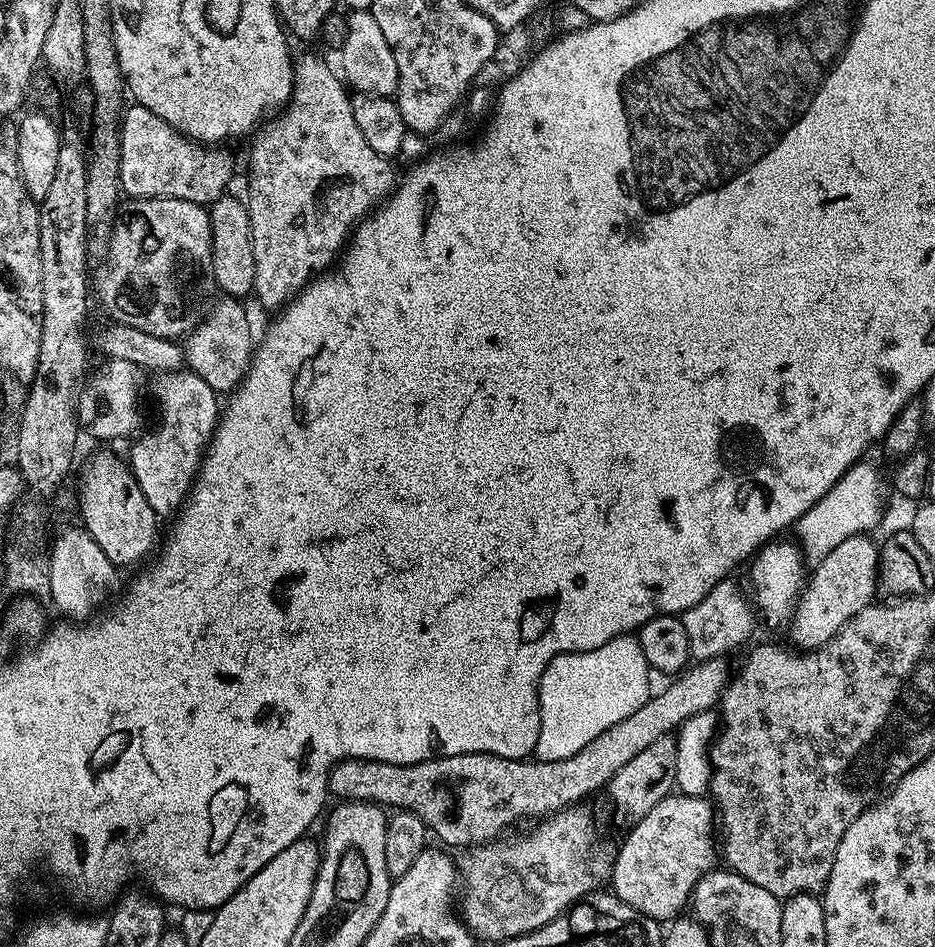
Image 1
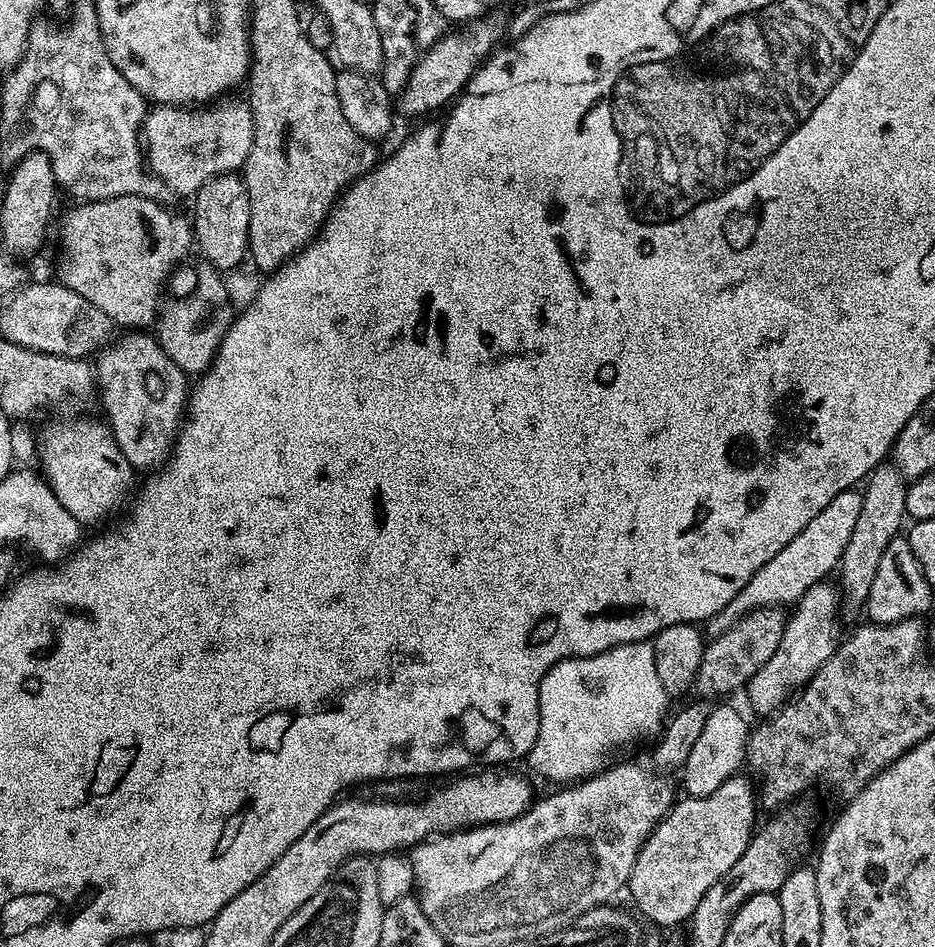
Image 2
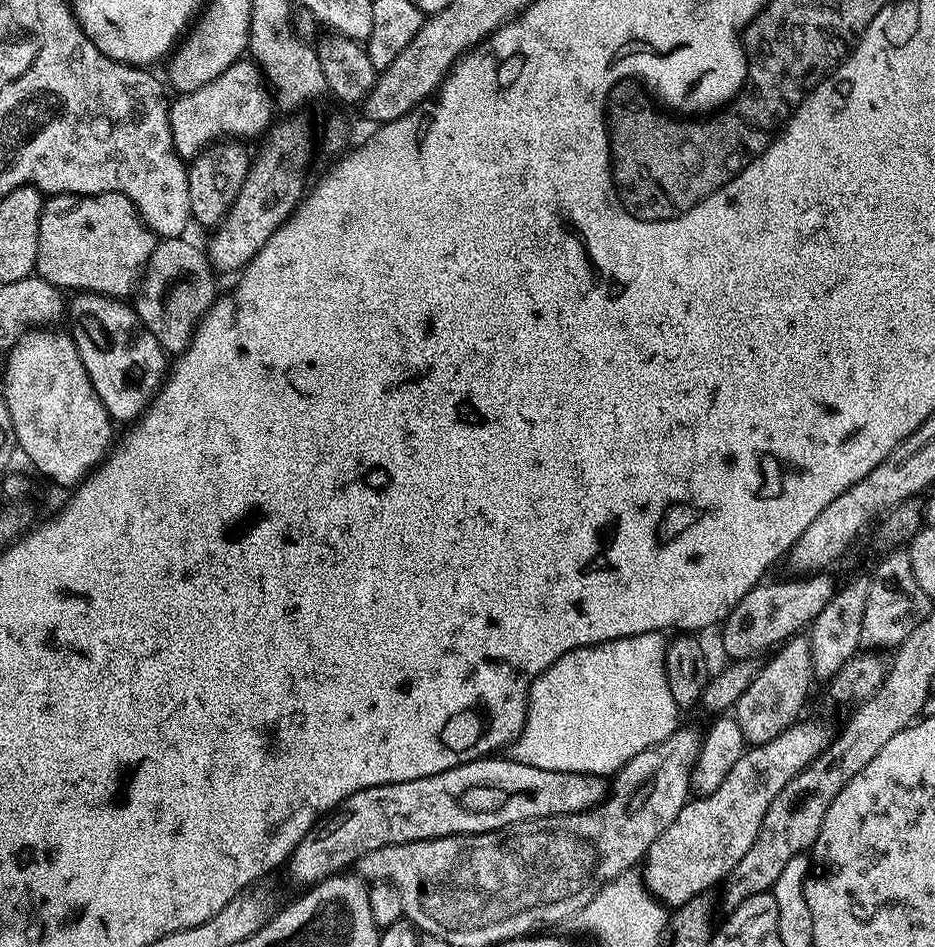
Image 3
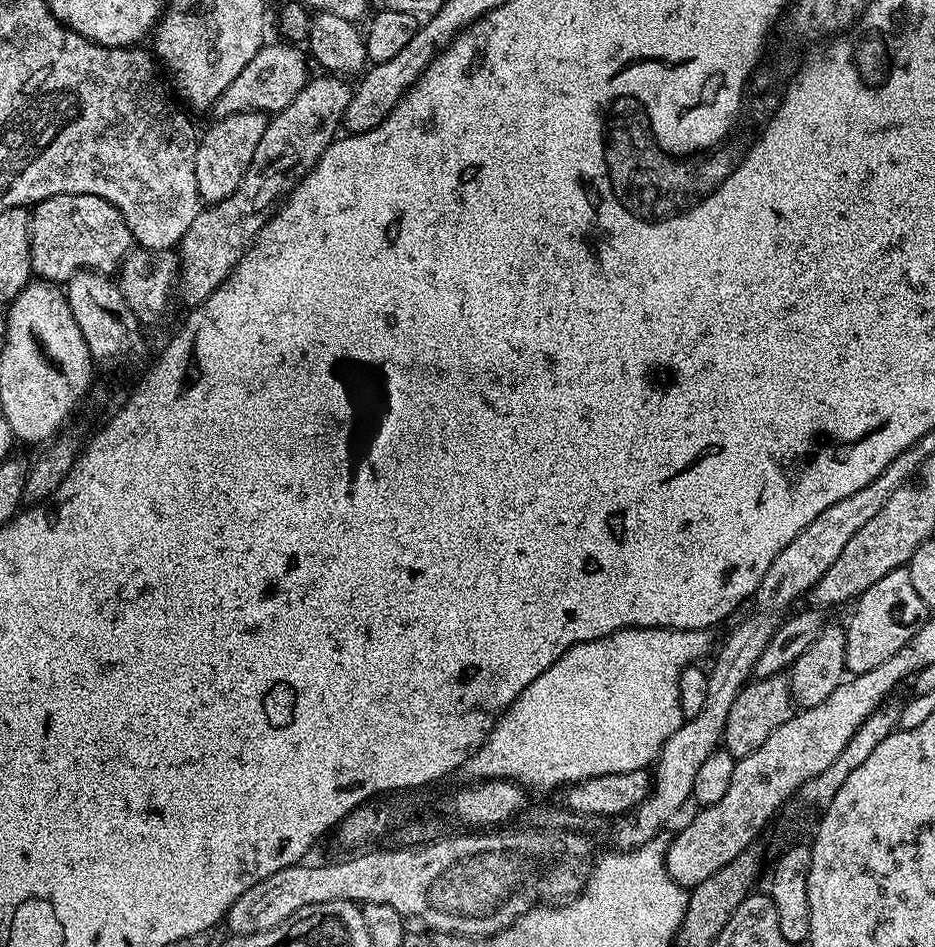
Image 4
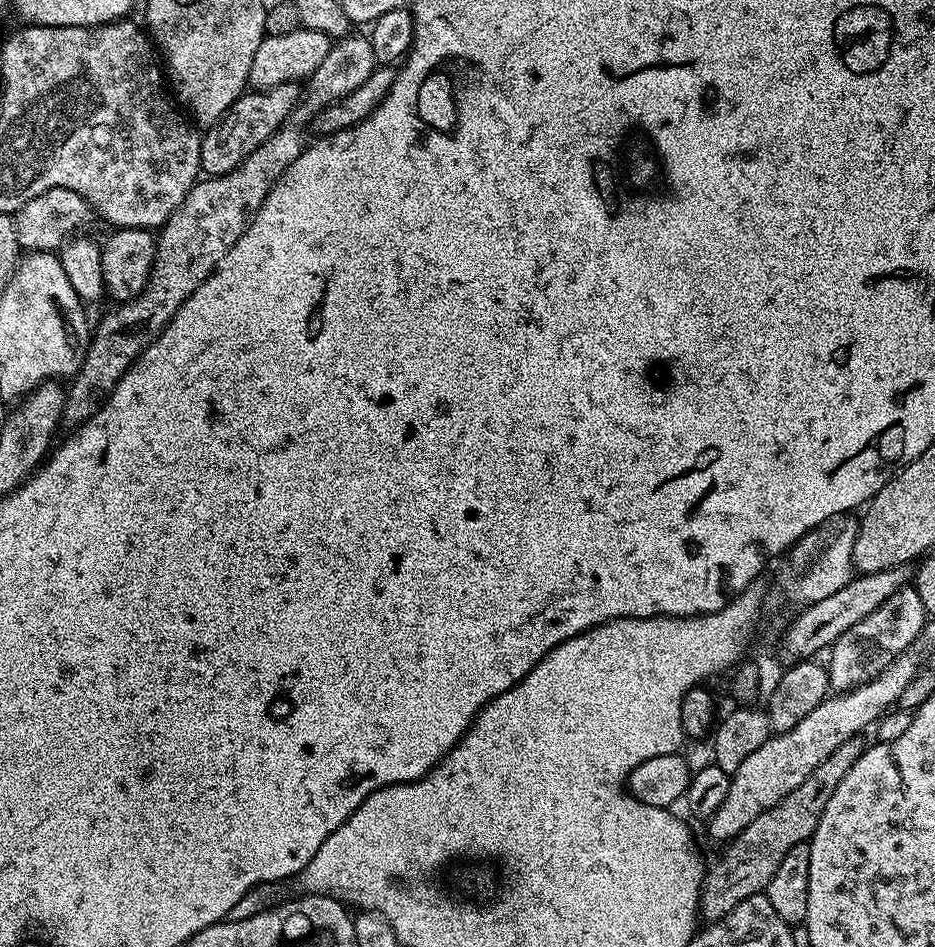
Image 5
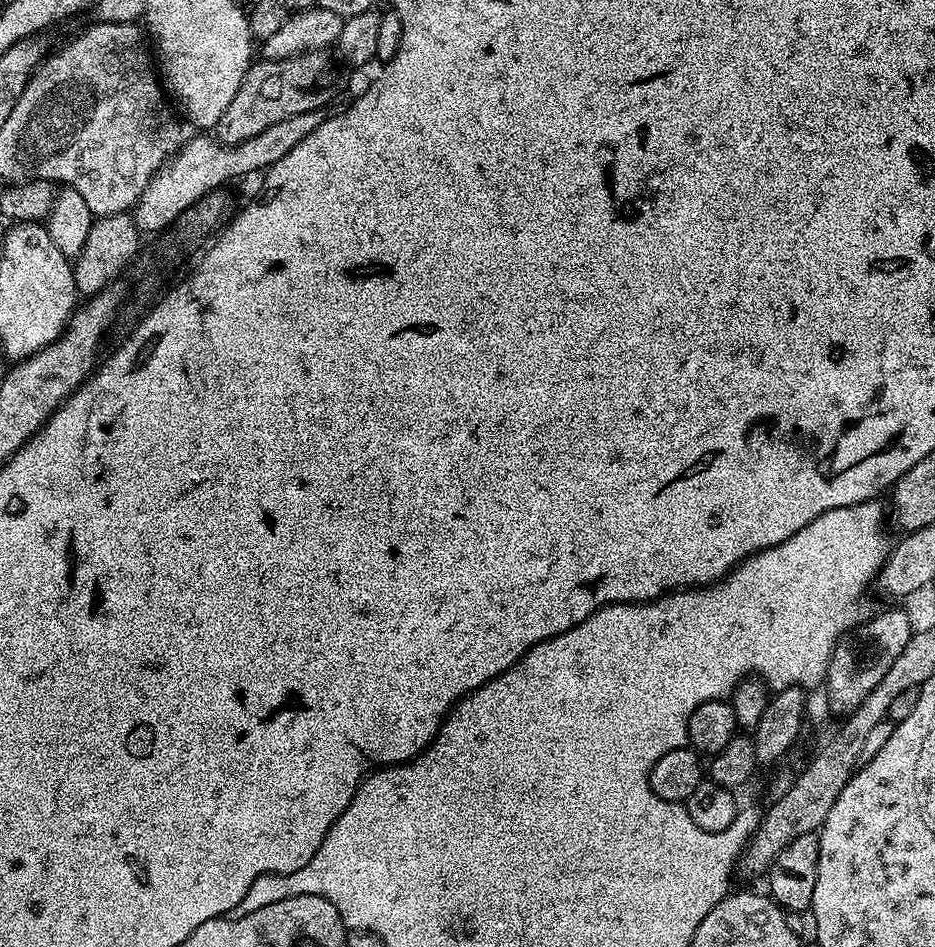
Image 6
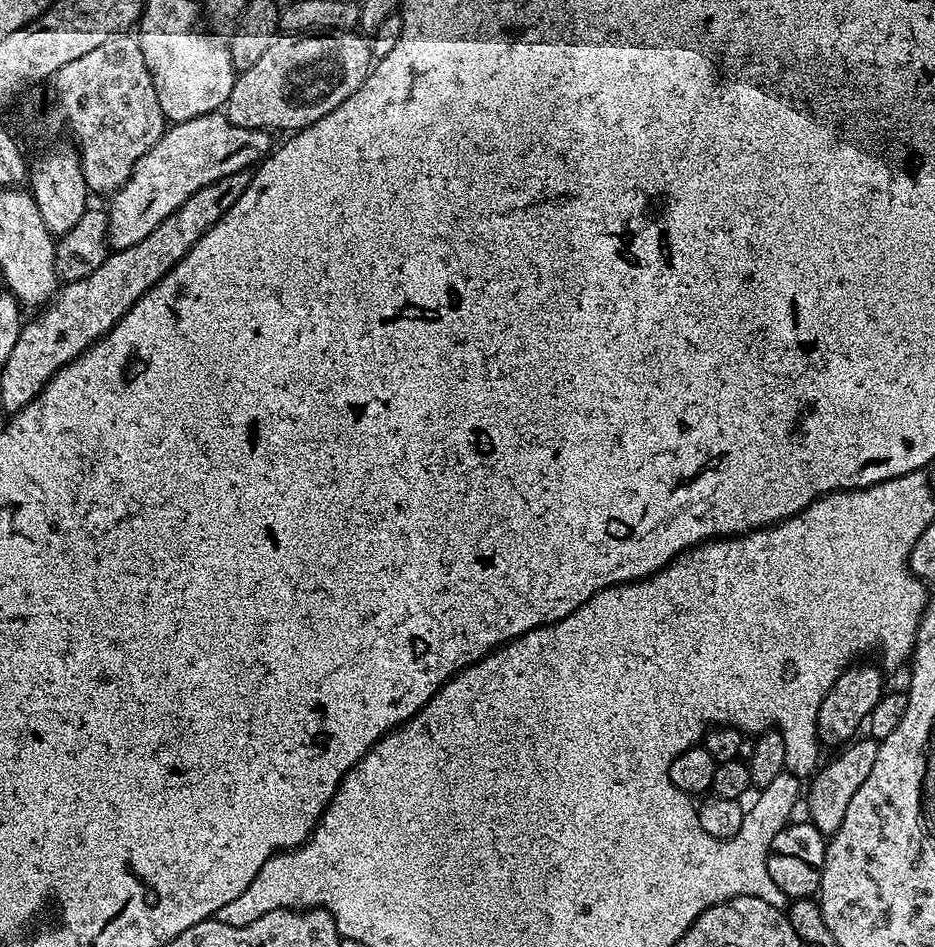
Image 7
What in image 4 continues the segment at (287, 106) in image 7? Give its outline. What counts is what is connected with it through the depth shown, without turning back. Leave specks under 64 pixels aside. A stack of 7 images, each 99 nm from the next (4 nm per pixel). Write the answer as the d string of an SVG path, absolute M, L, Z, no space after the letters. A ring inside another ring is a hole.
M239 112L219 117L217 124L210 125L205 132L203 129L196 146L194 174L198 178L198 194L205 205L222 202L238 190L250 166L250 158L254 158L254 150L258 142L262 142L268 121L269 117L262 112Z

